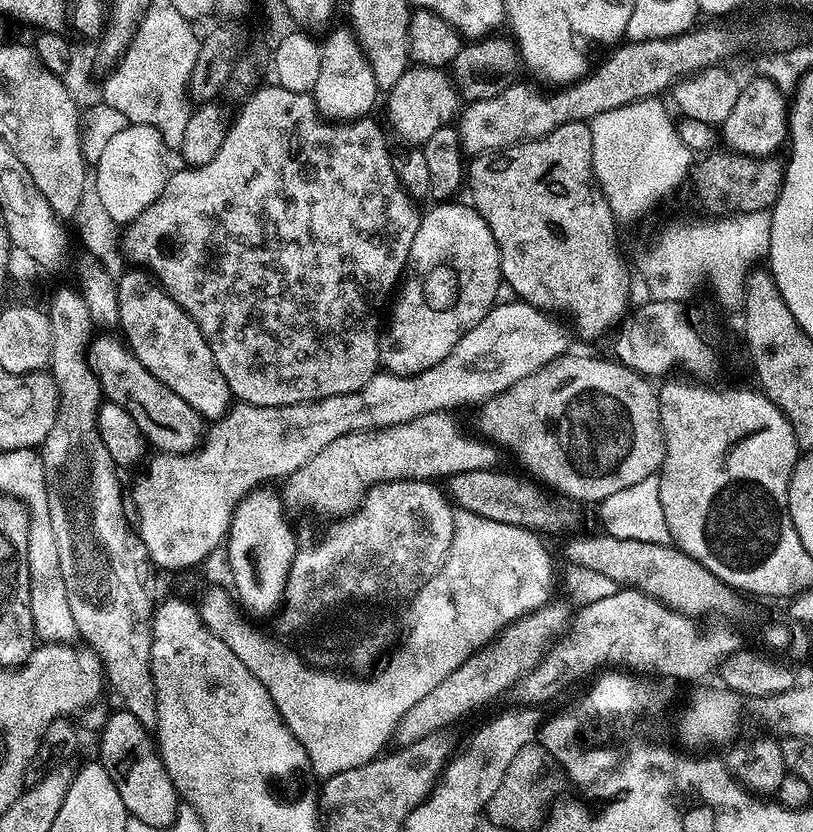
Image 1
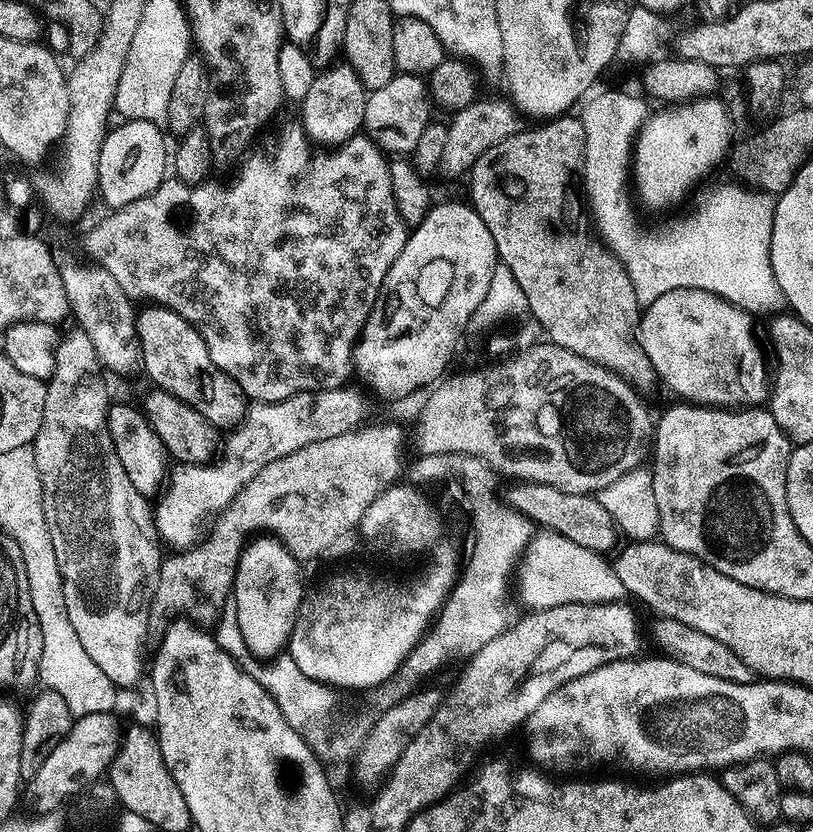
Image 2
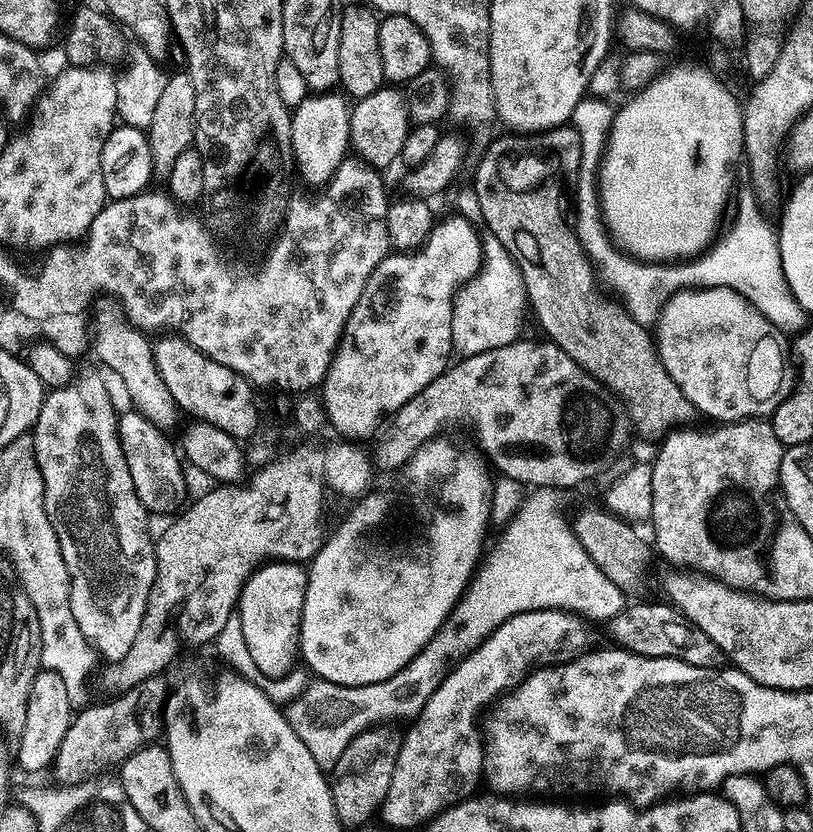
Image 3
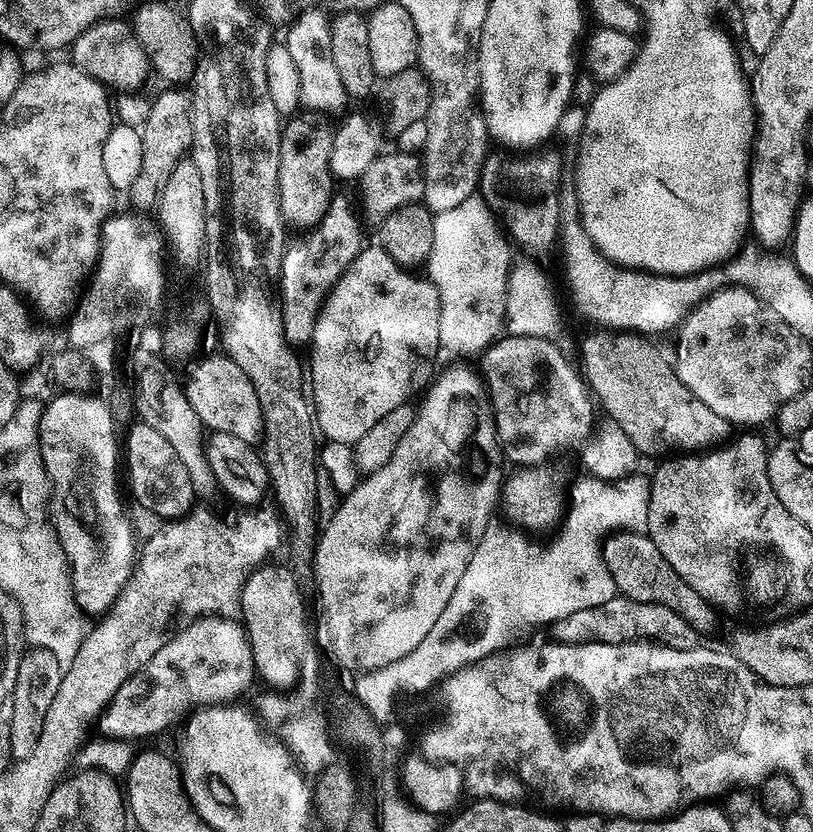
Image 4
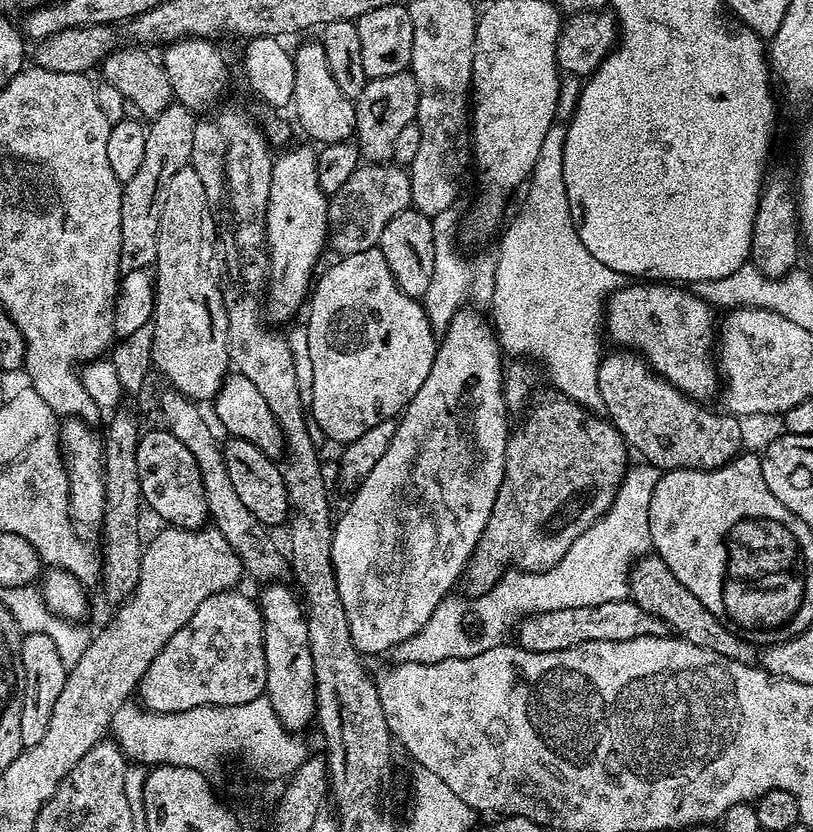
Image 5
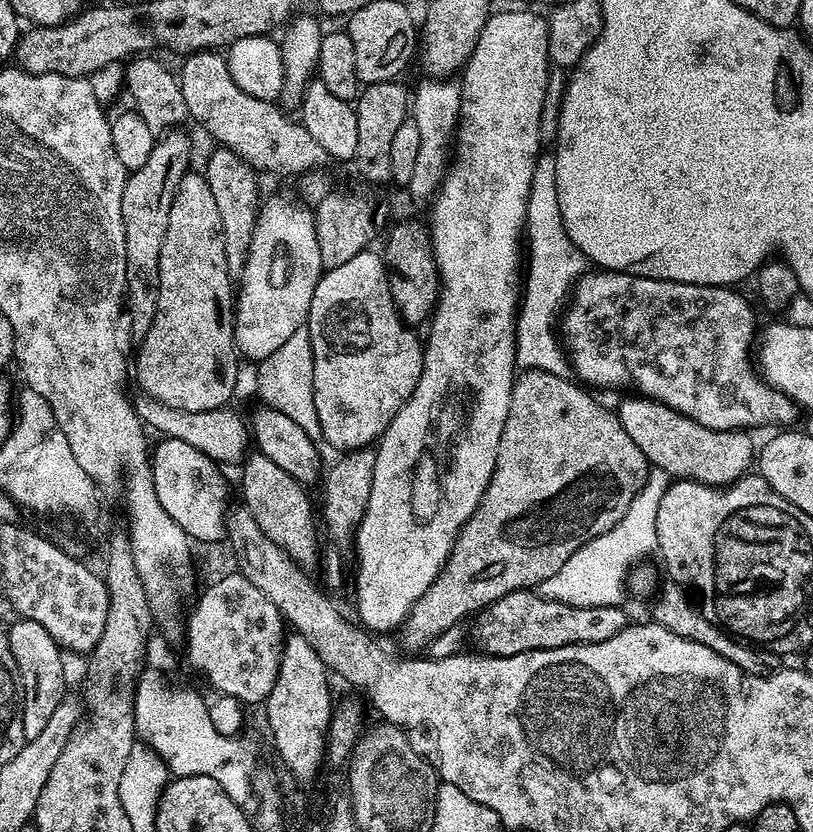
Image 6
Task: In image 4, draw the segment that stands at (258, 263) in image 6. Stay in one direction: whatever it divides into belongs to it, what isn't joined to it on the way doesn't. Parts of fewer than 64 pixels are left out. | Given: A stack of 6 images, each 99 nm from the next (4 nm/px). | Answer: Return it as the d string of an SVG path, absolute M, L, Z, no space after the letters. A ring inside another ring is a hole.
M297 114L283 125L282 134L282 154L280 155L280 165L278 166L278 186L280 187L280 209L285 221L289 225L297 224L300 230L306 230L315 226L317 222L326 214L328 204L334 195L334 177L330 168L330 156L332 150L333 129L328 129L326 125L319 124L311 115L303 116Z

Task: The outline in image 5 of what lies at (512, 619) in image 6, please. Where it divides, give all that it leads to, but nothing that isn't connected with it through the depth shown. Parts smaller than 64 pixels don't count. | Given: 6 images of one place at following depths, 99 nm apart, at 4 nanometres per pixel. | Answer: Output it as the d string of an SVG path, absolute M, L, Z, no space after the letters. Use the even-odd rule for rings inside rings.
M631 600L602 602L598 606L578 606L566 610L533 612L519 621L519 647L527 652L557 652L586 642L626 642L643 636L667 636L670 629L654 614L646 614L642 606Z

